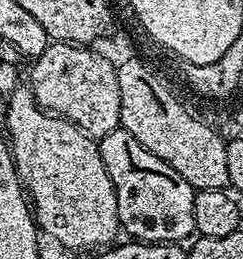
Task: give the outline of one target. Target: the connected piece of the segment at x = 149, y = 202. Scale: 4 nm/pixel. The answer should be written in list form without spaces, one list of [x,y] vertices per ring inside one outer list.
[[[121,125],[112,129],[103,139],[97,140],[100,149],[100,161],[104,161],[104,169],[108,169],[108,177],[112,181],[112,189],[116,189],[116,205],[118,221],[123,232],[126,231],[131,240],[144,243],[177,243],[182,239],[189,240],[195,234],[192,205],[194,204],[194,187],[168,165],[168,161],[160,161],[156,153],[148,153],[132,133],[128,133]]]

